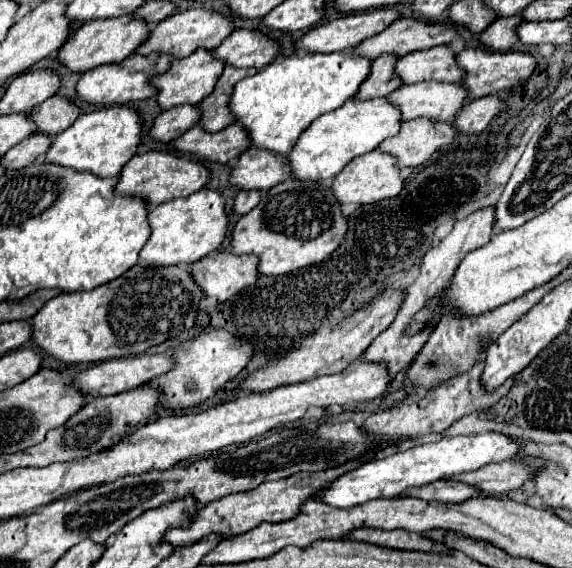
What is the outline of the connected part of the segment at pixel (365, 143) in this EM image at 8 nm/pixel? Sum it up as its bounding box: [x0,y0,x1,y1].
[288,98,402,180]

